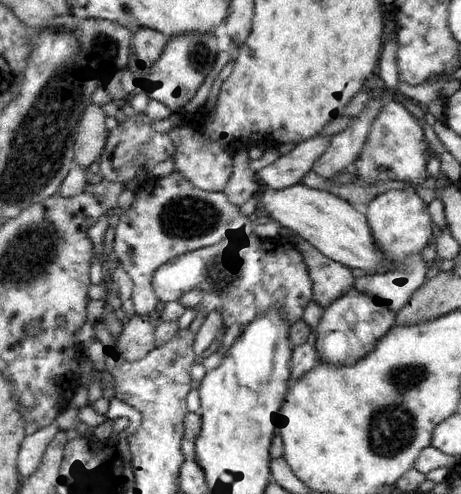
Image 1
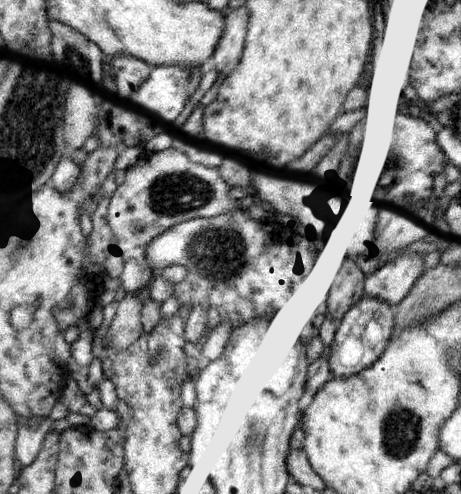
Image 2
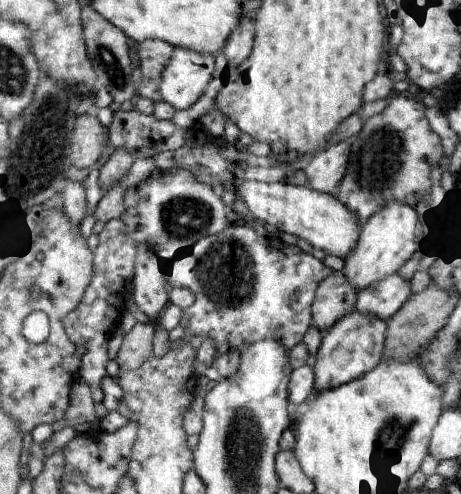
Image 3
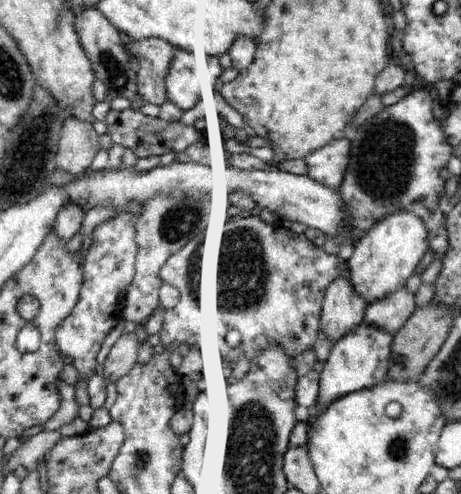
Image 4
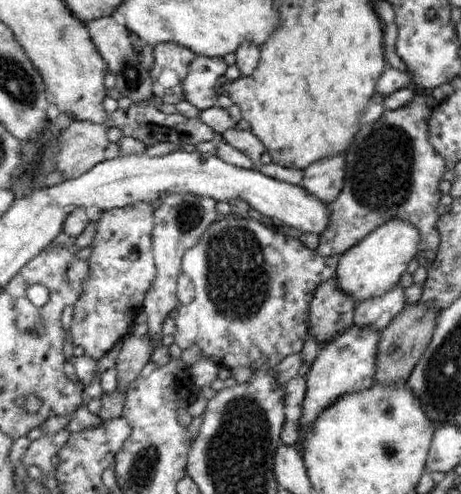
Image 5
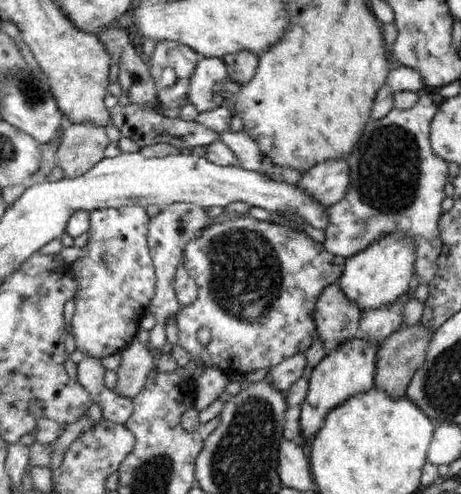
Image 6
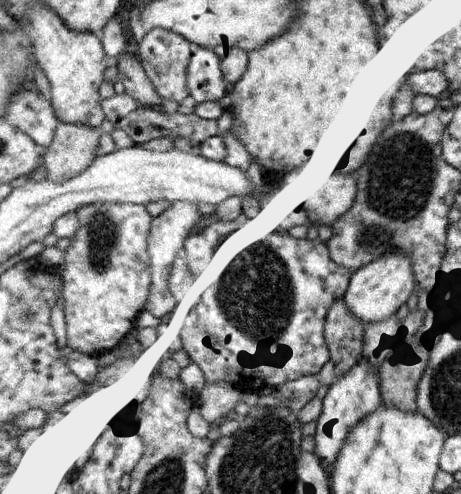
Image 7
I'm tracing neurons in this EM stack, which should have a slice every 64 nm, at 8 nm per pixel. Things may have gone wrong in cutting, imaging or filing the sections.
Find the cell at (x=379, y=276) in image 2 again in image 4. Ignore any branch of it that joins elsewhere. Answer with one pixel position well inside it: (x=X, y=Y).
(x=390, y=313)

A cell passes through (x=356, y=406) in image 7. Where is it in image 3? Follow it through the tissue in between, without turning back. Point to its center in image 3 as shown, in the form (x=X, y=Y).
(x=356, y=344)

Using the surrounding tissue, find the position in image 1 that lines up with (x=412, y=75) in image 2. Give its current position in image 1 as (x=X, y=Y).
(x=402, y=63)

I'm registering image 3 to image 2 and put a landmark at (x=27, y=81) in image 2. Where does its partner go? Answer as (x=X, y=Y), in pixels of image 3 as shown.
(x=40, y=107)

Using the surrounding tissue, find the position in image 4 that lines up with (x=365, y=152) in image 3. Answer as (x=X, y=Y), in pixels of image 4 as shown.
(x=369, y=146)

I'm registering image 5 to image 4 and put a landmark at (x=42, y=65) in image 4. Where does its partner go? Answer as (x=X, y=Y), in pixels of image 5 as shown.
(x=49, y=67)

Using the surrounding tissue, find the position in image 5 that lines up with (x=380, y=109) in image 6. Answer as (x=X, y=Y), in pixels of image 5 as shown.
(x=378, y=107)

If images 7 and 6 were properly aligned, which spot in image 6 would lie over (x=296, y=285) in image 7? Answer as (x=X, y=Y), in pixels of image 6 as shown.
(x=290, y=271)

